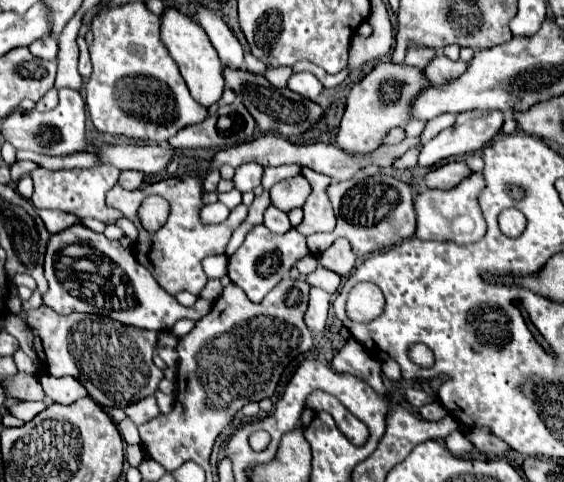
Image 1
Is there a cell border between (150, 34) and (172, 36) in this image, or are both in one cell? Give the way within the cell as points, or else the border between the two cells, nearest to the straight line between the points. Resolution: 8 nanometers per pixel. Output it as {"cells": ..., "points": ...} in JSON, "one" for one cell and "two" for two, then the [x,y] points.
{"cells":"two","points":[[161,18],[161,38],[166,49],[170,52],[171,58],[178,64],[180,73],[192,97],[202,107],[207,108]]}

